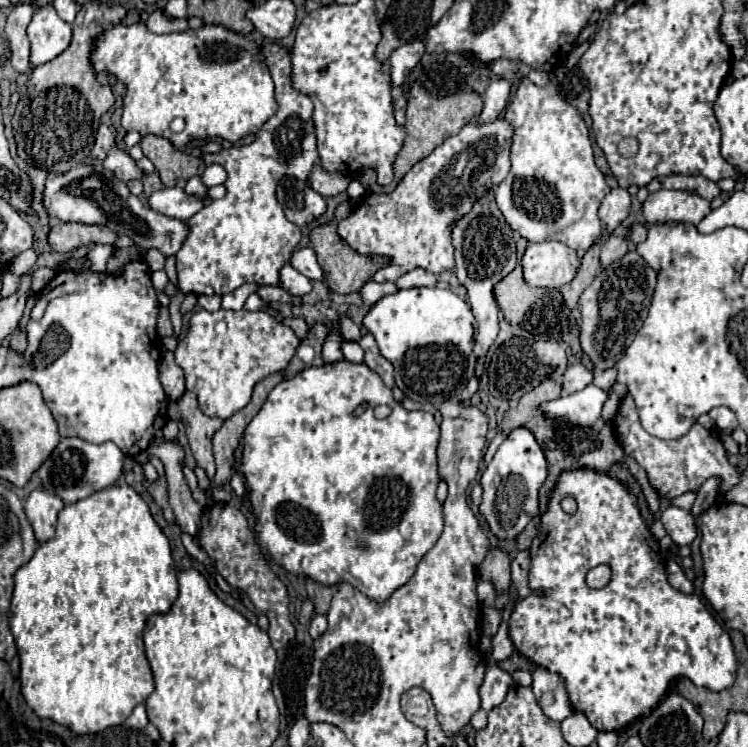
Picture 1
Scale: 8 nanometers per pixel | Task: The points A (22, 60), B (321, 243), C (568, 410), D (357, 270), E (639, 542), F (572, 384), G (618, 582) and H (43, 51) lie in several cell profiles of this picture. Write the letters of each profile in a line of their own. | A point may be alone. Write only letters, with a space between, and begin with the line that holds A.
A
B D
C
E G
F
H

